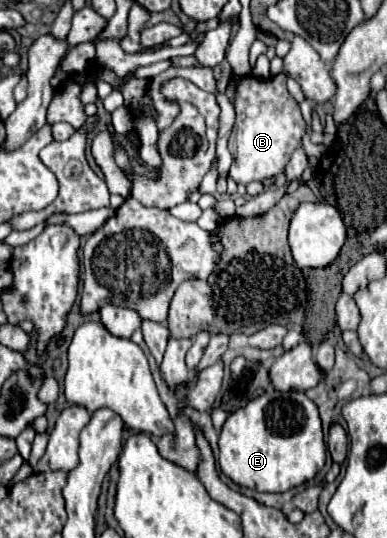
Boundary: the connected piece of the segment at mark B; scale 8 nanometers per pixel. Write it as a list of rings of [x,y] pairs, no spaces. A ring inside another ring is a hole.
[[[277,74],[269,80],[259,80],[255,76],[237,78],[235,112],[235,160],[229,168],[229,178],[237,184],[249,184],[253,180],[263,182],[283,172],[293,150],[301,146],[307,128],[299,104],[285,86],[285,76]]]

